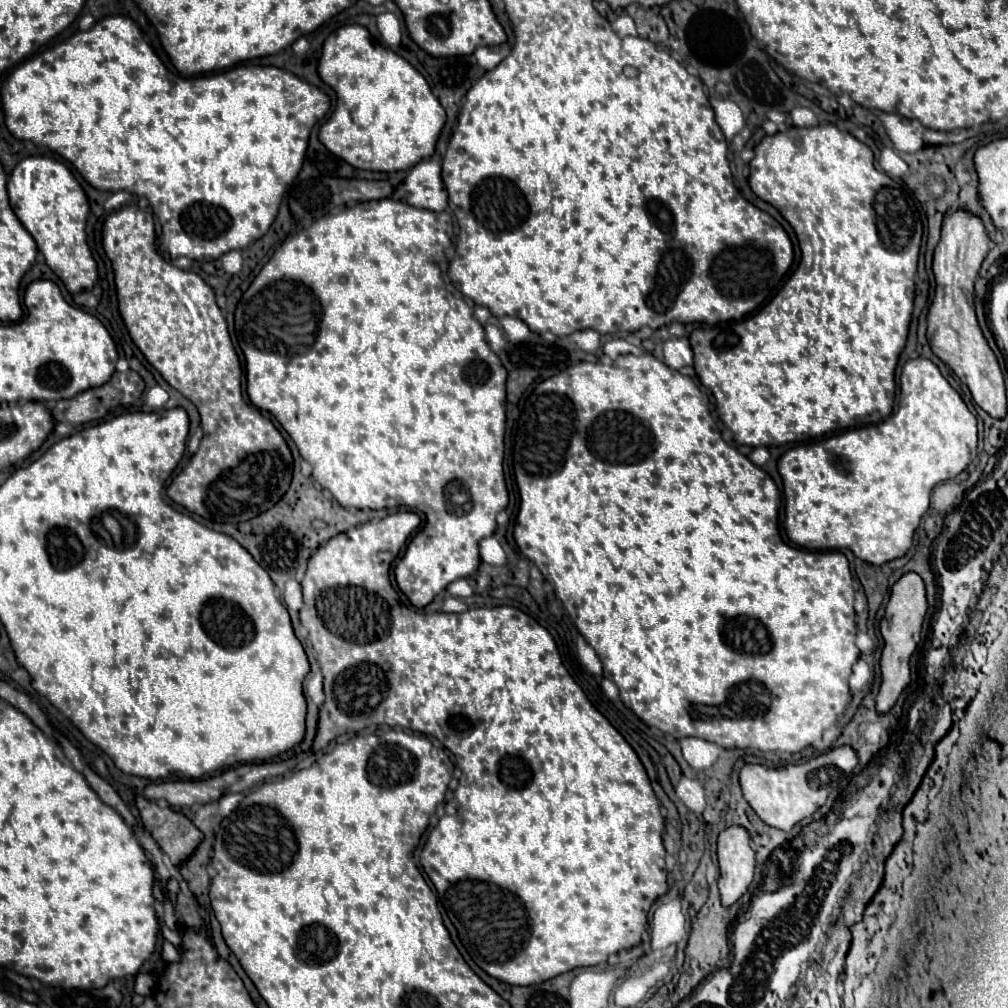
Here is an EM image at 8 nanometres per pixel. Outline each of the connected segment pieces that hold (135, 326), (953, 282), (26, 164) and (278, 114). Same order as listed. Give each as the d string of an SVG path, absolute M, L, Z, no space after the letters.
M137 204L123 206L105 220L103 248L109 260L113 262L119 312L133 342L137 342L137 348L143 352L147 362L155 370L159 370L159 374L169 382L169 386L189 398L201 414L201 428L205 432L201 446L191 458L191 462L173 480L167 490L167 496L173 502L211 522L239 524L251 520L253 516L259 516L261 512L267 512L269 508L273 508L273 504L281 500L281 496L291 484L293 458L285 438L275 428L275 424L243 400L241 364L231 344L227 322L215 302L213 290L199 274L189 270L185 272L163 260L163 256L155 248L153 216L141 210Z
M951 210L945 216L941 240L933 256L933 274L937 278L937 288L933 306L929 308L927 316L927 340L933 354L941 358L947 366L951 366L953 372L961 378L961 382L967 384L977 406L981 406L991 418L1003 420L1007 412L1003 374L995 354L983 338L973 308L973 284L987 252L989 236L983 222L977 216L971 216L963 210Z
M29 156L11 172L9 200L21 224L35 238L47 266L63 280L71 294L91 290L97 282L97 262L89 250L85 224L89 216L89 200L71 170L49 156Z
M107 16L107 18L99 20L91 30L77 32L73 38L69 38L61 46L45 50L37 58L33 56L29 60L25 60L7 78L7 82L1 88L1 96L3 96L5 124L15 138L31 140L39 146L43 146L43 144L49 146L53 152L57 152L59 156L69 160L79 170L79 174L91 186L95 186L99 190L109 190L109 192L127 190L137 196L145 196L149 200L149 204L153 206L155 214L159 216L157 220L163 228L161 246L171 254L171 258L187 256L187 258L193 258L199 262L217 260L229 250L247 248L251 242L255 242L263 234L267 234L269 226L273 224L273 220L279 212L279 204L281 204L285 190L289 188L289 184L295 180L295 176L299 174L299 170L303 166L305 152L309 146L309 134L311 134L313 126L327 114L327 110L331 106L329 96L325 92L321 92L317 86L307 84L305 80L297 78L295 74L285 72L275 66L237 66L237 68L217 72L217 74L183 78L181 74L167 70L167 66L161 62L161 58L145 42L139 24L127 16Z

